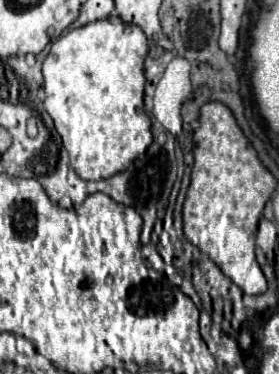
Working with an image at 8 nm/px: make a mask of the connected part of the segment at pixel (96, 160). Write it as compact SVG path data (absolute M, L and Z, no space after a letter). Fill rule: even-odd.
M108 17L108 19L100 19L100 21L94 21L94 23L88 23L84 27L78 27L78 29L70 29L66 35L62 35L60 39L54 41L54 45L50 47L50 53L42 65L42 73L44 73L44 91L46 91L46 99L44 99L44 109L48 111L48 115L54 119L54 127L58 131L58 135L62 137L62 143L64 143L64 149L68 151L70 155L70 167L76 171L78 177L82 179L92 179L92 181L100 181L100 179L108 179L116 173L122 173L128 169L128 165L148 149L148 145L152 143L152 131L150 131L150 119L144 111L144 83L146 83L146 77L144 77L144 57L148 53L148 41L146 41L146 35L144 31L138 27L138 25L132 25L132 23L124 23L120 17Z

